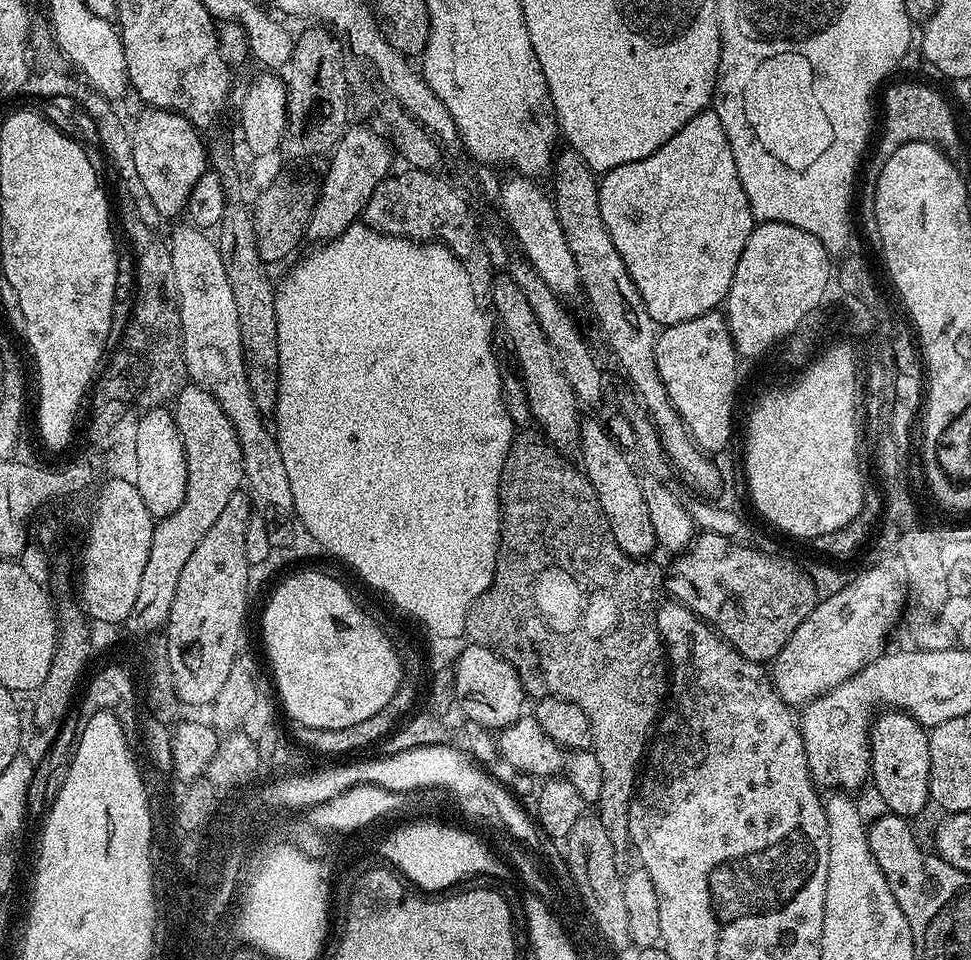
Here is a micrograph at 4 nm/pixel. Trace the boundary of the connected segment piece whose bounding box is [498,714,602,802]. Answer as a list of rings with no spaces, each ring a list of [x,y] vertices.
[[[524,714],[510,726],[499,729],[498,732],[498,756],[503,763],[509,764],[523,774],[537,772],[540,778],[560,778],[565,776],[582,794],[586,802],[594,802],[599,797],[599,790],[602,787],[601,767],[591,750],[569,750],[558,746],[538,726],[535,715]]]

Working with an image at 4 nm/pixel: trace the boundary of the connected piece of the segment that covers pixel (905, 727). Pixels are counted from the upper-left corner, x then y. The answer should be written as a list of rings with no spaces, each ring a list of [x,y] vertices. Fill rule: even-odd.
[[[884,710],[873,719],[870,729],[870,784],[876,787],[880,800],[887,811],[894,816],[913,818],[924,807],[929,807],[930,797],[930,742],[929,729],[919,724],[909,712],[903,710]]]

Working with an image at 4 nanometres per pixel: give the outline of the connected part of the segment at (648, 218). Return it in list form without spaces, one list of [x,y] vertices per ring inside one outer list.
[[[705,110],[699,112],[697,116],[691,116],[665,144],[658,146],[658,150],[654,150],[654,154],[650,154],[638,162],[626,162],[622,166],[611,168],[610,171],[603,173],[603,175],[599,177],[598,187],[600,190],[598,194],[598,206],[602,210],[602,222],[606,222],[606,230],[610,230],[610,238],[614,238],[614,246],[618,246],[618,254],[622,254],[622,262],[626,262],[626,270],[630,270],[630,278],[634,282],[634,286],[638,290],[638,294],[642,298],[646,310],[650,310],[650,318],[654,318],[656,325],[667,326],[670,324],[677,324],[678,322],[686,322],[690,318],[698,318],[702,314],[719,309],[721,305],[727,301],[730,282],[734,278],[734,270],[738,266],[738,258],[742,258],[742,250],[746,250],[746,238],[750,238],[754,227],[754,221],[752,218],[752,211],[750,210],[750,202],[746,198],[746,190],[742,190],[742,182],[738,178],[738,166],[734,166],[734,154],[730,150],[730,142],[726,138],[726,130],[722,130],[722,122],[718,119],[718,114],[715,110]]]

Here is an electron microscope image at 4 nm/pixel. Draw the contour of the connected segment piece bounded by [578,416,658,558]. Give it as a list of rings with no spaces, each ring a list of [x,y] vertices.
[[[588,416],[581,419],[579,452],[582,456],[582,471],[588,477],[590,486],[594,486],[594,494],[598,494],[598,502],[610,522],[614,542],[618,542],[618,546],[627,556],[651,557],[651,552],[657,551],[658,548],[654,525],[650,522],[650,510],[647,508],[646,499],[642,498],[640,476],[632,469],[632,464],[628,461],[628,452],[610,436],[603,423],[601,426],[596,419]]]

